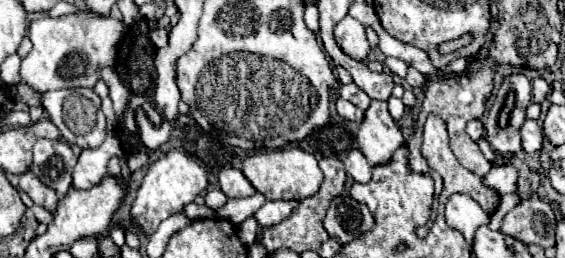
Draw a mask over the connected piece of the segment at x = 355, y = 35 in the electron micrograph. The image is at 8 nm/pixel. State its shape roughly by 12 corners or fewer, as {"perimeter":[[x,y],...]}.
{"perimeter":[[352,16],[342,18],[334,36],[354,60],[370,52],[364,26]]}

